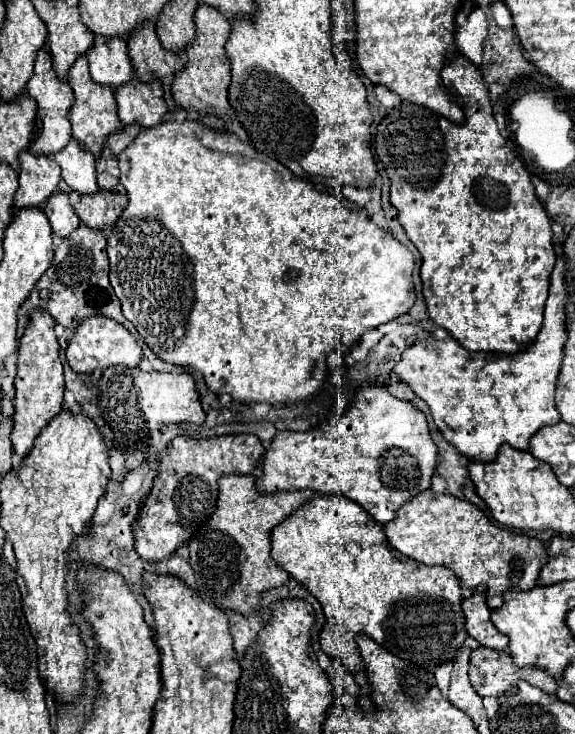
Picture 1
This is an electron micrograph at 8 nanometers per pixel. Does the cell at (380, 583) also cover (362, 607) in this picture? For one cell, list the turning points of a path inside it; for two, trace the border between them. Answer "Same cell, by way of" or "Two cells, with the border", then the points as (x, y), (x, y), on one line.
Same cell, by way of (366, 605)

